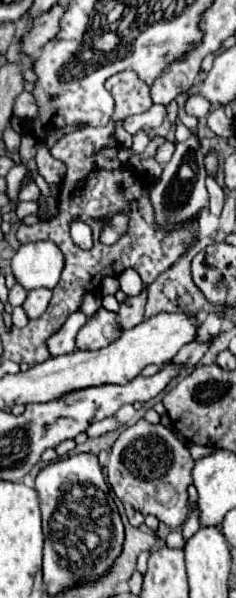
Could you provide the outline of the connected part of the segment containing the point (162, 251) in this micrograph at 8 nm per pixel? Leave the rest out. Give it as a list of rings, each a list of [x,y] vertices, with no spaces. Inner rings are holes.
[[[124,71],[106,81],[106,89],[112,91],[112,97],[116,101],[114,117],[104,127],[86,127],[80,131],[74,131],[66,137],[62,137],[52,149],[52,157],[62,161],[66,165],[66,175],[60,183],[58,193],[58,215],[50,217],[48,221],[40,221],[36,225],[22,225],[18,227],[18,241],[42,241],[48,239],[56,243],[66,259],[64,265],[64,283],[58,283],[58,287],[80,287],[80,291],[88,291],[88,287],[100,287],[100,279],[104,277],[118,277],[126,269],[134,269],[142,283],[150,285],[160,273],[164,273],[168,267],[172,267],[176,261],[180,261],[190,245],[194,243],[198,235],[198,221],[186,221],[182,225],[168,225],[166,229],[156,223],[154,207],[150,201],[152,183],[144,177],[136,175],[128,165],[122,165],[118,159],[118,141],[114,137],[114,121],[124,119],[122,115],[146,111],[150,107],[150,87],[146,83],[140,83],[136,79],[136,73]],[[116,213],[124,213],[128,217],[128,231],[114,243],[104,245],[98,241],[100,231],[104,229],[104,221]],[[74,217],[82,217],[94,231],[94,249],[84,251],[76,247],[70,239],[68,221]]]

